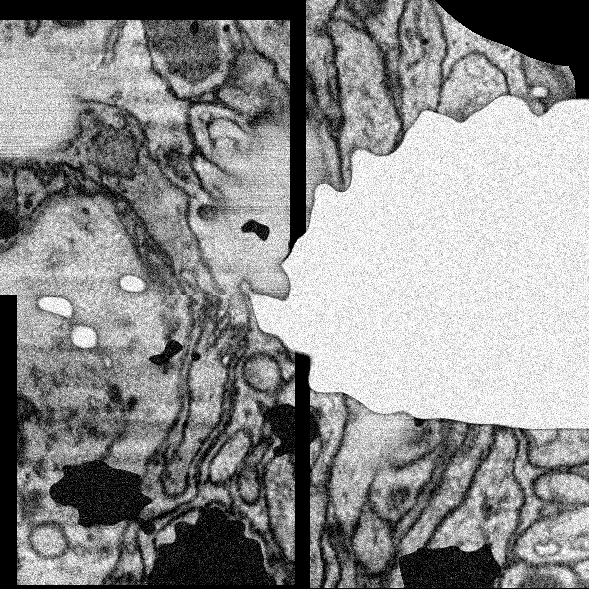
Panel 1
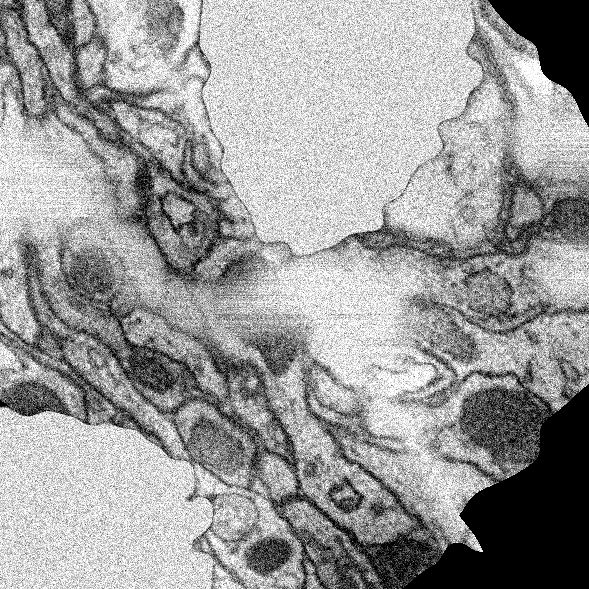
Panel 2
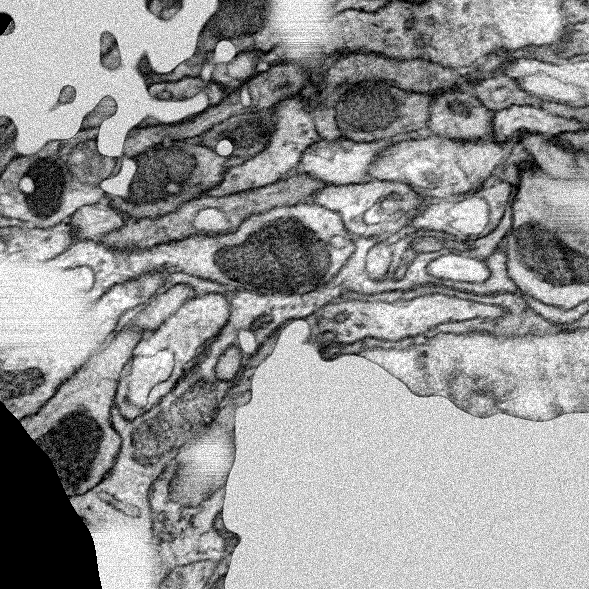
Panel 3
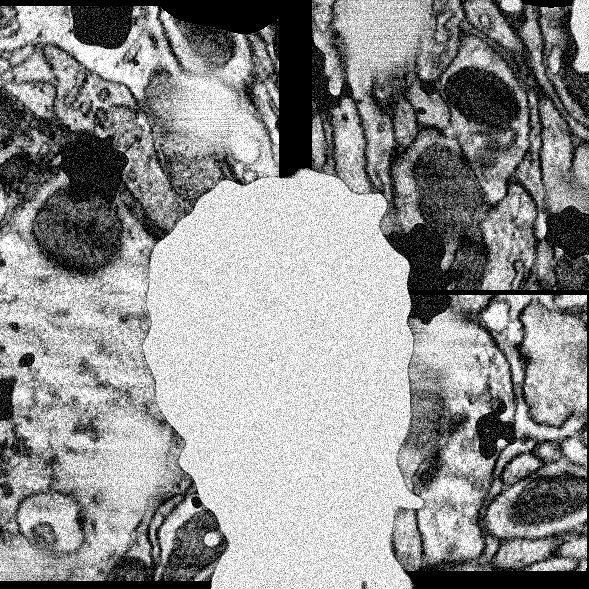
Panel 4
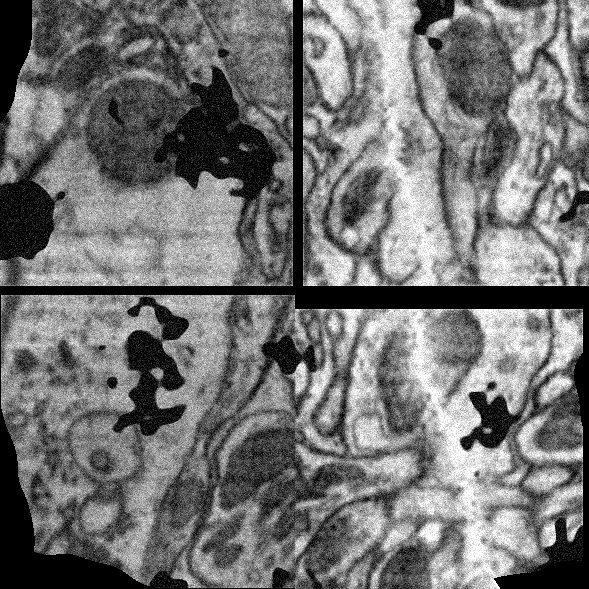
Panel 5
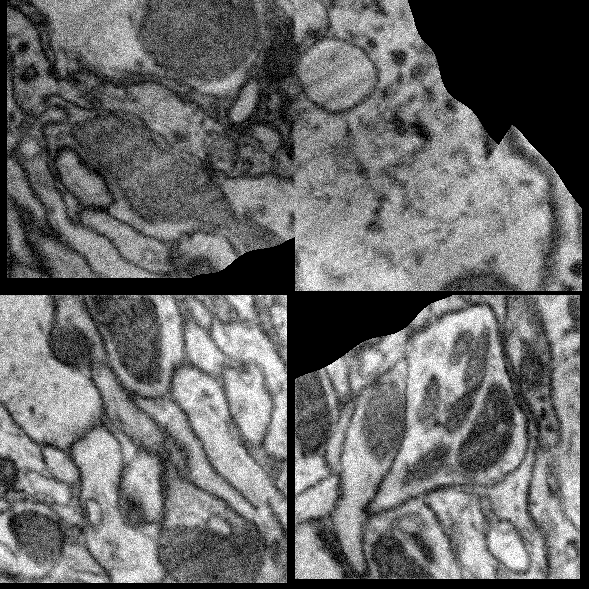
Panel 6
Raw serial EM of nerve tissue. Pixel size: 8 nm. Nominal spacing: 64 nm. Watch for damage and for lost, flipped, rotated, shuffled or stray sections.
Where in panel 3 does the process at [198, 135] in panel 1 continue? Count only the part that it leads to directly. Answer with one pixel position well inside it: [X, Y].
[193, 325]

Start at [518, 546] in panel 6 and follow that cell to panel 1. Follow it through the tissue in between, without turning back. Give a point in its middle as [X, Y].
[227, 461]

